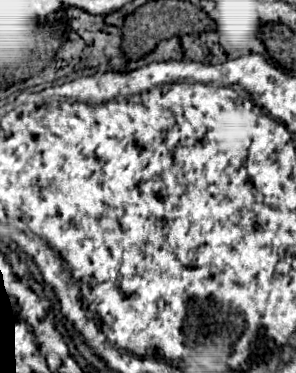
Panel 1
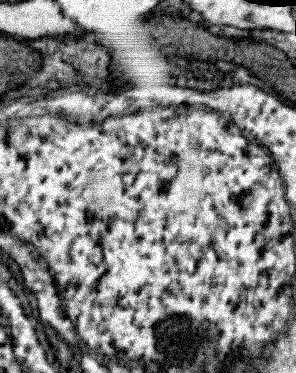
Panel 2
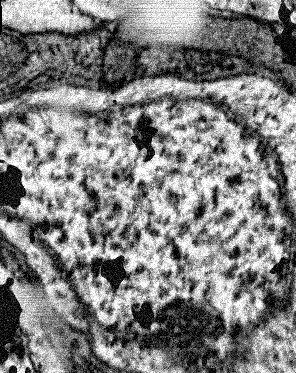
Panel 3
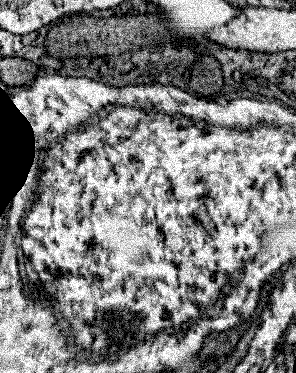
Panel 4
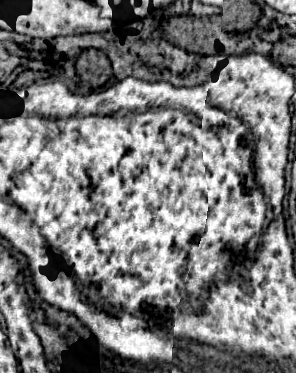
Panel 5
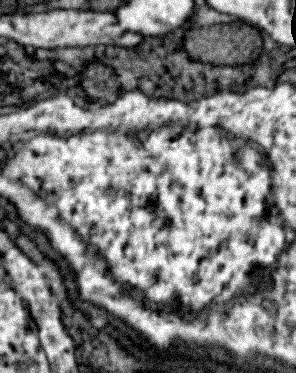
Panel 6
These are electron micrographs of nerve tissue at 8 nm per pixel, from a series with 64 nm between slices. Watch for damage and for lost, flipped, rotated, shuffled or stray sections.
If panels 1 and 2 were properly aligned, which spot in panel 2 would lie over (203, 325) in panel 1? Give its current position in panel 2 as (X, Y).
(177, 344)

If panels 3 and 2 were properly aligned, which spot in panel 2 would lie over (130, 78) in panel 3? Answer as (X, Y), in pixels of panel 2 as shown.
(132, 91)

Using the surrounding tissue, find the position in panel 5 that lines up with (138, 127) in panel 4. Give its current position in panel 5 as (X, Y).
(160, 120)

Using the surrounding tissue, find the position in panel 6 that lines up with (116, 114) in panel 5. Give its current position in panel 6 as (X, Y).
(126, 123)

